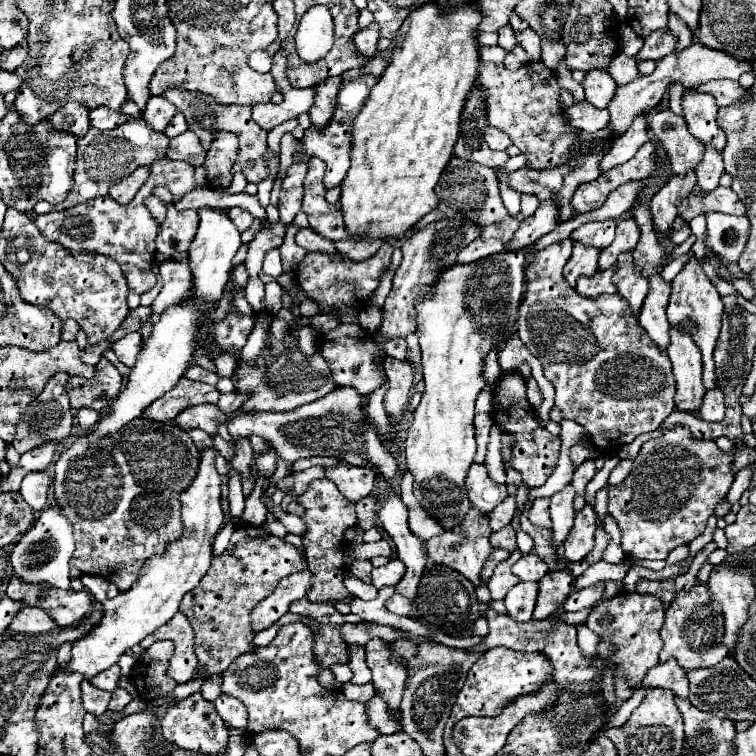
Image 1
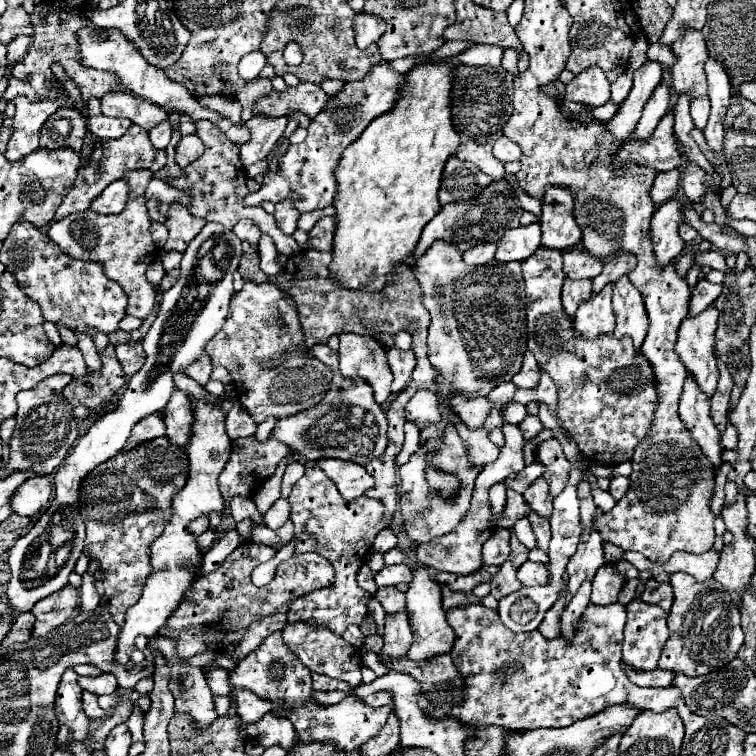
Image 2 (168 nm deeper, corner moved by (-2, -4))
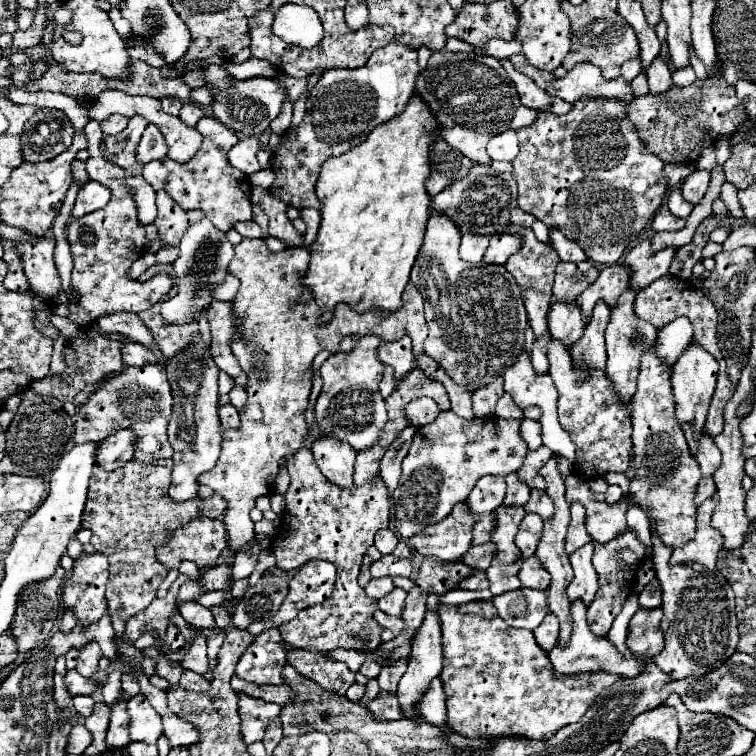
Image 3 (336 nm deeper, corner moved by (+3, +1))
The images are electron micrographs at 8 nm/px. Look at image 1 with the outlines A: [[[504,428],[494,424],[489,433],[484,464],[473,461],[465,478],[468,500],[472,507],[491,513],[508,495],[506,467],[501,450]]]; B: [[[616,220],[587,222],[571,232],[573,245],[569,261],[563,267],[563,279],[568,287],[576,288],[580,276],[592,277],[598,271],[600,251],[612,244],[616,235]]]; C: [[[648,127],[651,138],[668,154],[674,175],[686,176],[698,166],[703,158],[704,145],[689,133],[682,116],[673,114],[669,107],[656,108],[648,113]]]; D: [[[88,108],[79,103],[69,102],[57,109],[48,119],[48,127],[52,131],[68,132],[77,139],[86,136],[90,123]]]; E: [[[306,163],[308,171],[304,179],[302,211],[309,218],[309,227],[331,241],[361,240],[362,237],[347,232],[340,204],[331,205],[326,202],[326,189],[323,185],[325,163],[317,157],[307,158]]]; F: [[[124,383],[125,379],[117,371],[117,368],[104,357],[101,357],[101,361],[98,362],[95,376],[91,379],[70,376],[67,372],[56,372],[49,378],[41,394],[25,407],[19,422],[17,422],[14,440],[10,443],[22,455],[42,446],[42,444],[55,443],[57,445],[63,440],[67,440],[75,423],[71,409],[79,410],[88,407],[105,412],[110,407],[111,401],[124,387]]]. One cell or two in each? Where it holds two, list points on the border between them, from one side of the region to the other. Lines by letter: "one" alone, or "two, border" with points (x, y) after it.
A: two, border (484, 463), (488, 475), (496, 483), (505, 485)
B: two, border (574, 243), (580, 242), (599, 251)
C: one
D: one
E: one
F: two, border (69, 375), (64, 387), (71, 408)

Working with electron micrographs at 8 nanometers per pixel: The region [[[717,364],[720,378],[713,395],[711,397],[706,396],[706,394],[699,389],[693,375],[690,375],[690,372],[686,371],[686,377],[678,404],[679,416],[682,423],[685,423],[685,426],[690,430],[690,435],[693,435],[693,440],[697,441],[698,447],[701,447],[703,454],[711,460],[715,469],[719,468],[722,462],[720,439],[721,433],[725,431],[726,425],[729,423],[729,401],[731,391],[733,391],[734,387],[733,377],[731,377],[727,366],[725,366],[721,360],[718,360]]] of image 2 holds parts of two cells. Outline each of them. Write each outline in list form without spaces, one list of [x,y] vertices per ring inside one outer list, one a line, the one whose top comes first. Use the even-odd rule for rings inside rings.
[[[718,360],[717,364],[720,378],[715,392],[710,397],[710,415],[717,430],[723,433],[726,429],[726,425],[729,423],[728,409],[734,383],[733,377],[731,377],[731,373],[729,372],[727,366],[725,366],[721,360]]]
[[[686,371],[678,404],[679,416],[690,430],[690,435],[693,435],[693,440],[697,441],[698,447],[701,447],[703,454],[716,469],[722,462],[721,432],[713,424],[710,409],[710,397],[699,389],[693,375]]]

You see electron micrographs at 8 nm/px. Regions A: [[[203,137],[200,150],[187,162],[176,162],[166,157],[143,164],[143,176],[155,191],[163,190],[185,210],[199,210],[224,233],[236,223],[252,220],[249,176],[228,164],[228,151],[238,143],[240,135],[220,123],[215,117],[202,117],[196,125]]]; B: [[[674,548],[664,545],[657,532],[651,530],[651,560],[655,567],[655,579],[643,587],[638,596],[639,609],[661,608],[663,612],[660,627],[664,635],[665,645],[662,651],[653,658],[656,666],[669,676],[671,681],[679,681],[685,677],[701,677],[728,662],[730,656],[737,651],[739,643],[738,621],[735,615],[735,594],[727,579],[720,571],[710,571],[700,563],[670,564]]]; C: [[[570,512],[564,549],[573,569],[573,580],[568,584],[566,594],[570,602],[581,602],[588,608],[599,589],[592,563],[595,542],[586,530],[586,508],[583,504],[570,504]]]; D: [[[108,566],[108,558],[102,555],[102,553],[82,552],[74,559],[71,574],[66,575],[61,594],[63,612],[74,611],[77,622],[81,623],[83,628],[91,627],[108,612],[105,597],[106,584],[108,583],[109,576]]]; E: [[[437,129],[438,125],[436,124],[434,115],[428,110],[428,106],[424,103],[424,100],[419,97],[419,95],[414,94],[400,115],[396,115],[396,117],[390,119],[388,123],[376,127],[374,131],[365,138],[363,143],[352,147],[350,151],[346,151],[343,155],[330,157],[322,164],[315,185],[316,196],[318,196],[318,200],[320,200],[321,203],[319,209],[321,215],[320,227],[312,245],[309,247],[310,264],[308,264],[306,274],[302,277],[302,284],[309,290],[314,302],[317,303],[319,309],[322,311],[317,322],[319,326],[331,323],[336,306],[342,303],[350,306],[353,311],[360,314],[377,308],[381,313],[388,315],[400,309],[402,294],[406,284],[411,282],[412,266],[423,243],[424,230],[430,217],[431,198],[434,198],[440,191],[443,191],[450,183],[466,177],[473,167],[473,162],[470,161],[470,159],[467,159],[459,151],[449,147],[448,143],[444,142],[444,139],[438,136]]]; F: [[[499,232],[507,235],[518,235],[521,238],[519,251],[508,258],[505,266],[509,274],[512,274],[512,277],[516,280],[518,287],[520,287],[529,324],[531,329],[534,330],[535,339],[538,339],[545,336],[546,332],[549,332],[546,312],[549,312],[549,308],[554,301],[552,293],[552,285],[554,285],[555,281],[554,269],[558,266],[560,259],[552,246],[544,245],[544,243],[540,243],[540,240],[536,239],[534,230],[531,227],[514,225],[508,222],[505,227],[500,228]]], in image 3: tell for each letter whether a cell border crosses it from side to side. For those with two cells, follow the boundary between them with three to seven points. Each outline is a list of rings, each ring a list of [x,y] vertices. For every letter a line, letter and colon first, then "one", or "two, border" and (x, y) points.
A: one
B: two, border (655, 577), (660, 586), (661, 607)
C: two, border (592, 542), (588, 542), (574, 550), (569, 555), (569, 558)
D: one
E: two, border (438, 136), (428, 147), (429, 174), (424, 187), (430, 198)
F: one

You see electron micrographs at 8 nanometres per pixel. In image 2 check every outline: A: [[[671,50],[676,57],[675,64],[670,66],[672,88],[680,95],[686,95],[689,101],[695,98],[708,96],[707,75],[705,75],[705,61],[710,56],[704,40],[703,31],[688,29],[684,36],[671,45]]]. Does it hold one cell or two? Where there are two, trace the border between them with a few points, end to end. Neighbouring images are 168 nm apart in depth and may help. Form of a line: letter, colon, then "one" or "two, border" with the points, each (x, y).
A: one

